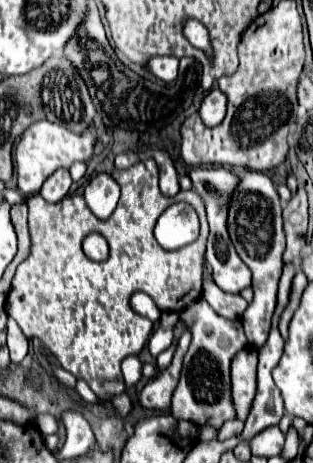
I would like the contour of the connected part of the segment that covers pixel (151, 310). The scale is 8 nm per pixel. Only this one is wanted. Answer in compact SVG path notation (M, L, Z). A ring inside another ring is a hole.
M134 292L134 294L130 296L130 304L132 304L132 310L134 310L134 312L150 318L152 322L160 320L160 310L158 310L158 306L154 304L154 300L152 300L148 294L144 294L144 292Z

